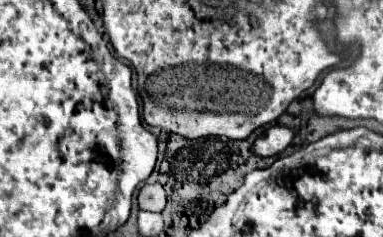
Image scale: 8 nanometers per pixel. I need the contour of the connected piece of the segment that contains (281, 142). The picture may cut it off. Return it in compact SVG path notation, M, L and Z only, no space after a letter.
M271 126L267 128L255 142L253 142L253 152L257 156L275 156L283 152L293 140L293 132L285 126Z

